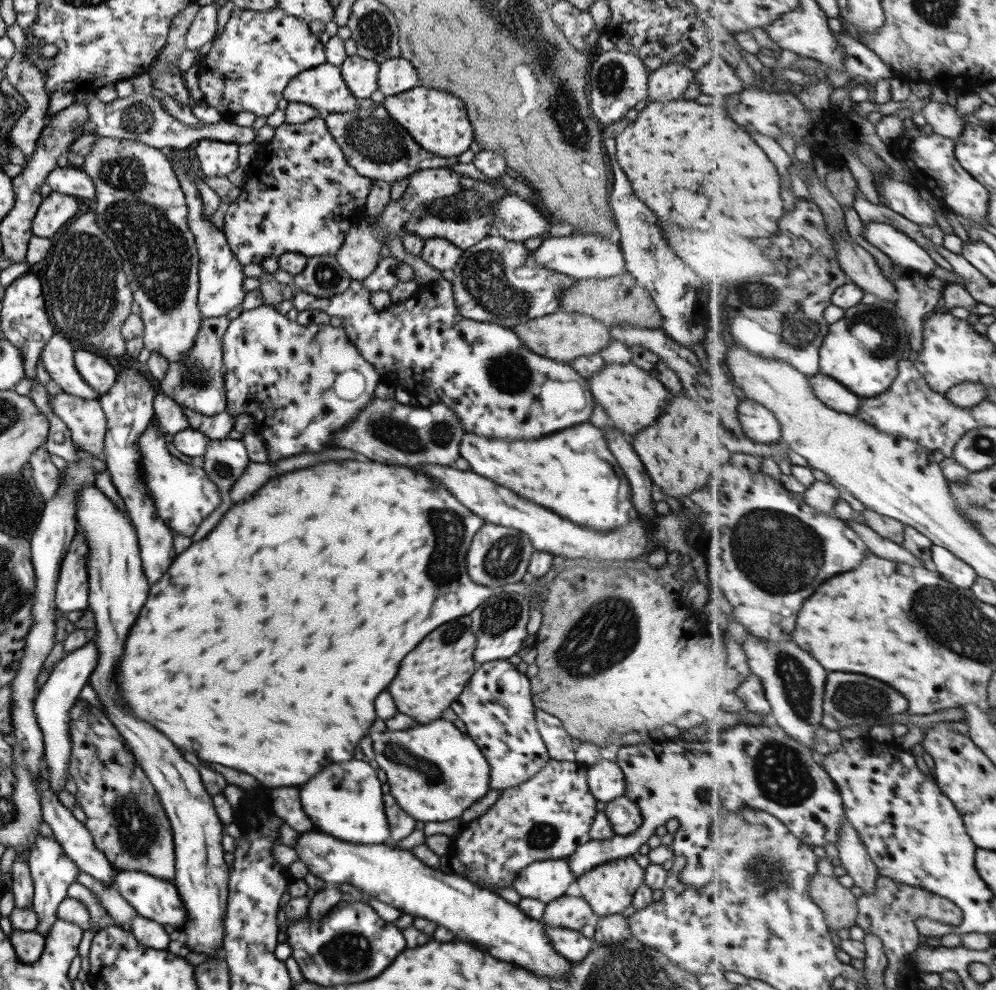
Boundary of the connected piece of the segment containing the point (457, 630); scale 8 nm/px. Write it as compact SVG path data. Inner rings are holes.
M469 615L444 622L429 632L399 664L395 678L391 680L387 692L393 698L397 712L413 718L417 725L437 720L453 699L459 696L469 677L477 668L472 659L475 650L475 636Z

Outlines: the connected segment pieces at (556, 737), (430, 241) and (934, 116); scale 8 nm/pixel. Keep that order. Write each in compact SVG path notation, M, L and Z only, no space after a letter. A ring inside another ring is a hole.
M535 708L533 718L537 732L546 747L549 759L555 761L574 761L570 737L562 727L561 721L547 712Z
M427 238L423 240L421 259L433 269L443 273L451 273L462 256L462 250L443 238Z
M929 101L923 106L922 111L933 132L956 140L963 134L967 121L957 116L953 106Z

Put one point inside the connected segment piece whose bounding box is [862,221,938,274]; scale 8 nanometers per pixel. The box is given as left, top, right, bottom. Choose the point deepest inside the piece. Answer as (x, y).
(906, 252)

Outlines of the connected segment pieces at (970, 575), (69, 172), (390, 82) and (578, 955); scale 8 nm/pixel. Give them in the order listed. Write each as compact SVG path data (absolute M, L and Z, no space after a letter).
M934 545L932 558L937 570L945 580L957 584L959 588L971 589L978 579L978 573L967 561L961 560L953 552Z
M65 166L55 167L45 177L47 186L51 188L51 192L74 196L82 202L93 201L95 198L95 188L91 178L83 172L81 167Z
M403 58L385 60L379 64L377 89L383 96L393 96L419 86L413 66Z
M541 923L543 923L543 929L545 929L553 949L567 960L579 962L593 948L595 942L580 934L579 931L569 928L551 928L549 924Z

